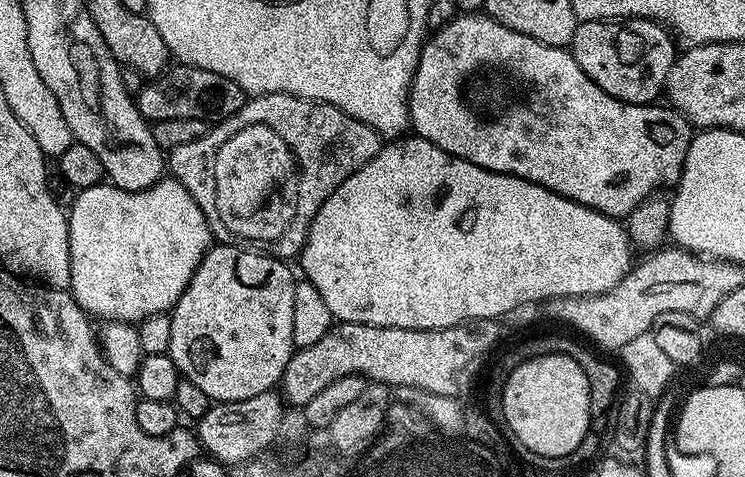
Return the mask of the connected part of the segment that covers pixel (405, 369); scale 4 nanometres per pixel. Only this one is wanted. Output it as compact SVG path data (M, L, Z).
M474 320L466 324L455 324L449 328L435 328L434 330L406 330L405 328L383 328L382 326L370 326L369 324L341 324L333 323L333 326L325 336L314 346L296 348L293 351L290 362L282 374L278 385L283 399L296 410L303 409L314 394L330 386L343 376L362 376L369 381L396 388L417 388L421 394L434 396L451 396L456 392L455 388L460 384L460 375L479 358L483 352L488 352L496 344L500 336L499 323L496 320Z

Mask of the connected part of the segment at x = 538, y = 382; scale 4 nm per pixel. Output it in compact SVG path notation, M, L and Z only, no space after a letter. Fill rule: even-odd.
M551 352L545 356L535 356L524 360L514 369L504 388L501 406L504 410L504 421L507 431L520 432L520 440L536 448L539 456L568 455L568 448L574 448L576 440L581 440L584 432L584 420L588 420L588 401L590 401L590 382L574 358L561 352Z

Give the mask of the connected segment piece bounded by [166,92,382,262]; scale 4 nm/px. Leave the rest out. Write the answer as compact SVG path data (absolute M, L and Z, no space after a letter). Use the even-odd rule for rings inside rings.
M265 92L245 99L240 112L235 112L231 120L219 121L218 126L198 138L198 142L186 142L186 146L171 149L166 164L174 179L182 182L194 202L202 206L202 214L206 214L206 222L219 243L249 250L275 250L277 260L288 262L291 256L292 259L299 257L308 227L322 202L326 202L354 170L366 166L381 147L382 137L373 128L332 104L303 100L290 92ZM235 124L252 124L241 140L232 136Z

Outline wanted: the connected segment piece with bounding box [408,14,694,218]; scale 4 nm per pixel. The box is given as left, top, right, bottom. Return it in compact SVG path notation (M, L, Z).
M457 14L449 24L435 29L425 39L424 47L420 50L416 73L408 90L408 119L411 131L426 138L426 142L434 142L434 146L458 158L466 158L491 172L526 178L538 186L546 186L546 190L554 190L554 194L562 194L582 206L590 206L602 214L617 218L627 218L647 196L671 189L680 181L686 150L692 141L694 128L675 108L656 107L655 103L627 104L606 94L606 90L595 84L586 74L586 70L582 70L582 66L578 66L578 62L568 48L546 46L534 38L526 38L526 34L518 34L518 30L510 30L502 26L502 22L486 14Z

